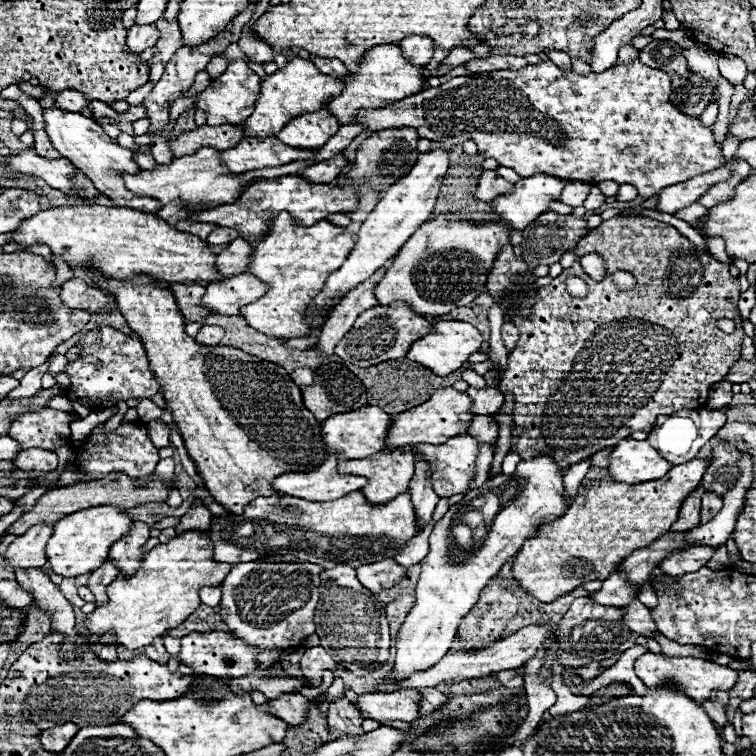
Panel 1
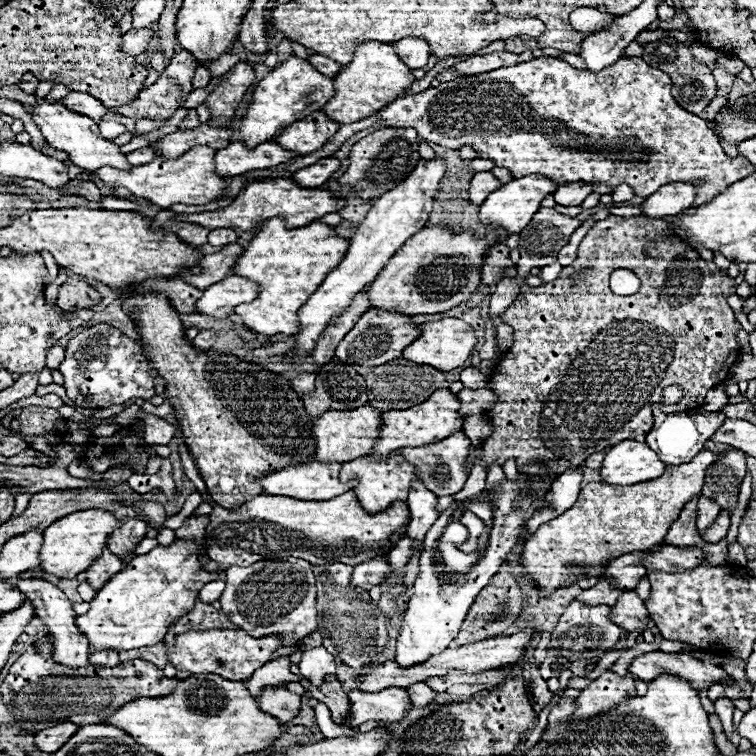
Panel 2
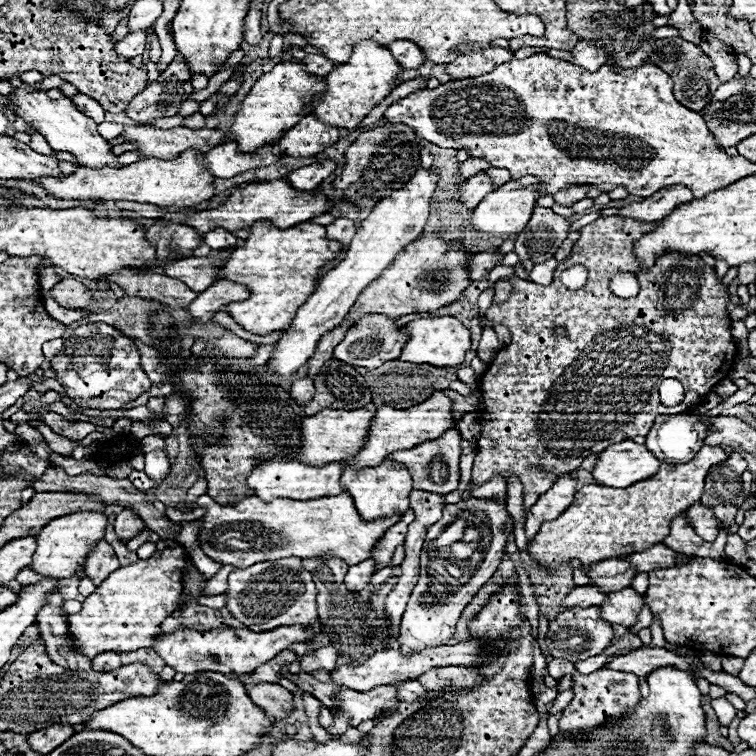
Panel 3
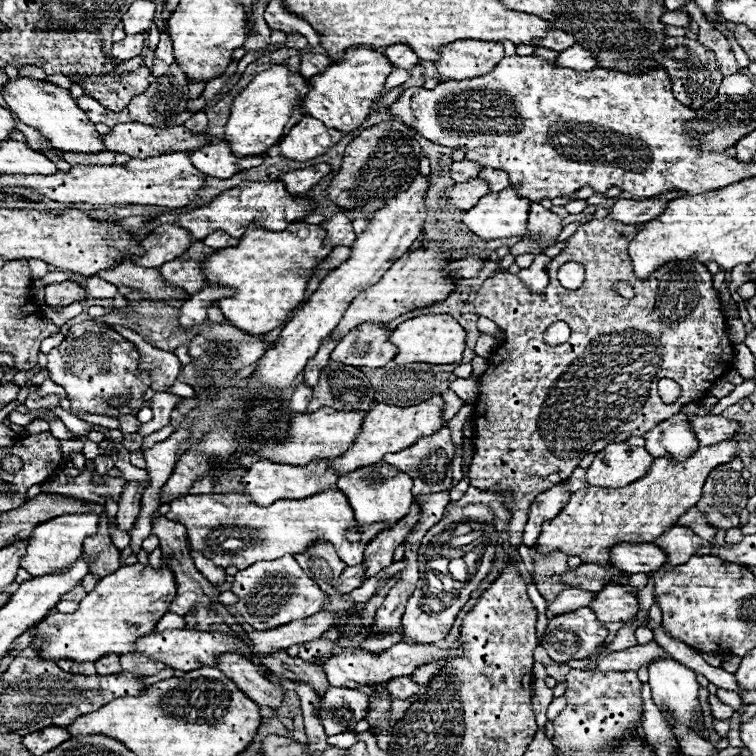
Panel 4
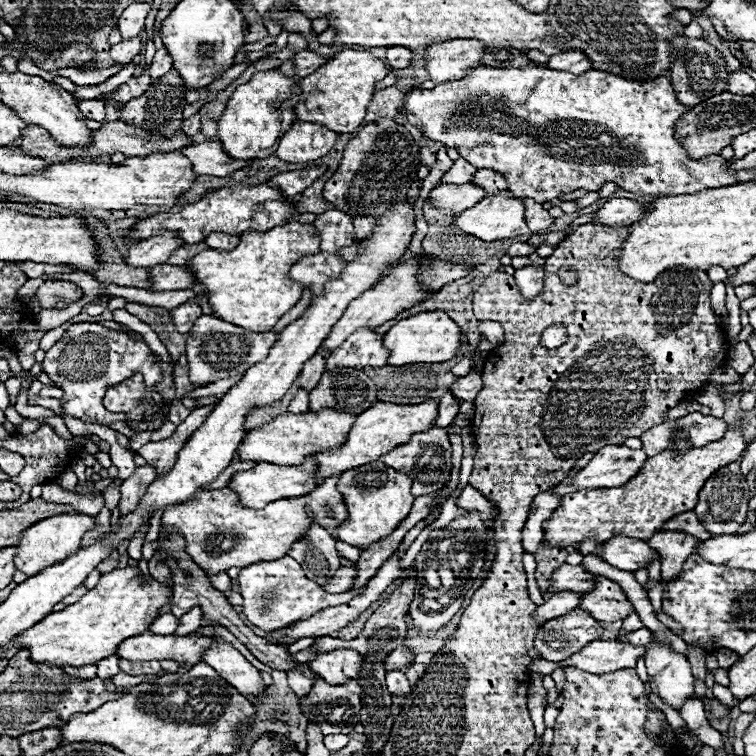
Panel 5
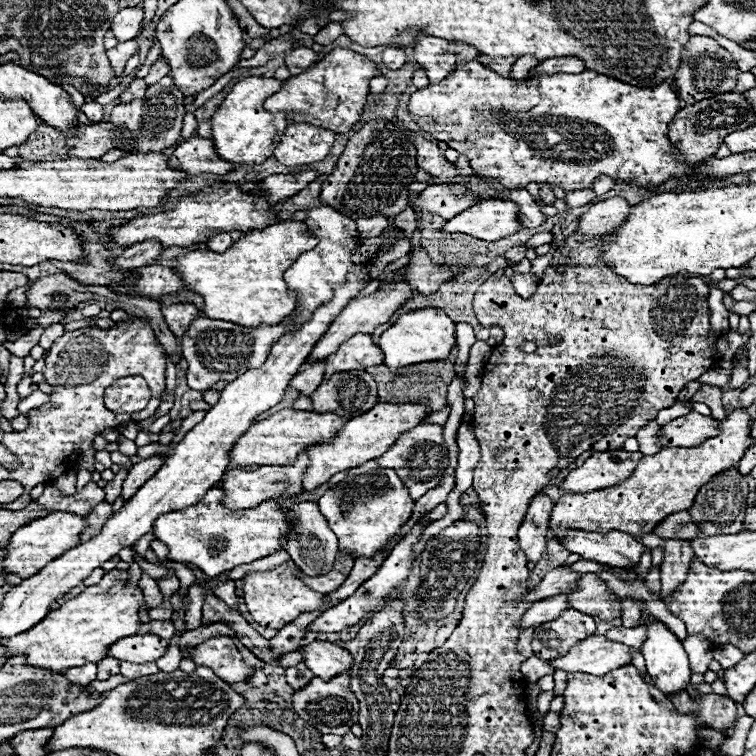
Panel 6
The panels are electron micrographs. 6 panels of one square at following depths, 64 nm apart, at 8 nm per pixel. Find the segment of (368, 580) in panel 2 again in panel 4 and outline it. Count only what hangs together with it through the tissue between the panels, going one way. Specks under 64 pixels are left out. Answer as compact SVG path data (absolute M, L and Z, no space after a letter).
M358 564L358 566L348 566L338 580L338 590L348 594L354 588L360 588L364 584L364 572L366 572L366 564Z

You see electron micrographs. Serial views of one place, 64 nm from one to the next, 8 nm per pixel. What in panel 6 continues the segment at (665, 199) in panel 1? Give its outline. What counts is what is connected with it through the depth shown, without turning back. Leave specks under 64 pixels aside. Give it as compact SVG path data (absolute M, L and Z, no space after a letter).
M620 196L608 198L608 200L594 204L586 214L580 216L578 232L582 232L586 238L606 234L622 226L622 222L626 222L628 216L630 216L628 200Z

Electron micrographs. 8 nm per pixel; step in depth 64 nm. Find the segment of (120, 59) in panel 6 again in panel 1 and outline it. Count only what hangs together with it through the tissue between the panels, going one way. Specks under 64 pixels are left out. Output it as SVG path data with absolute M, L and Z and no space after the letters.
M134 24L130 30L128 30L128 48L130 52L144 52L146 48L152 48L156 42L160 40L160 30L154 26L154 24L146 24L146 26L140 26L140 24Z

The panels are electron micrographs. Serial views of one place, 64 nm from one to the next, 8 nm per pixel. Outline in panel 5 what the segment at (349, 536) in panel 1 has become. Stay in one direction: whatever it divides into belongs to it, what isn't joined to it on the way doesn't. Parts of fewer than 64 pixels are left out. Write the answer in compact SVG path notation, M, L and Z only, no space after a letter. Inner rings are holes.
M330 476L312 494L300 498L282 498L266 504L260 510L240 506L238 496L230 488L198 492L198 498L194 498L194 502L186 502L186 506L168 506L162 516L162 528L174 528L182 532L182 536L186 538L186 552L208 574L224 572L232 566L246 568L260 560L278 560L286 556L290 552L290 546L306 536L306 526L310 526L310 522L326 526L330 536L336 540L338 554L356 564L362 550L346 546L346 542L338 540L336 536L338 524L342 524L342 520L348 518L342 494L336 490L338 478L340 476ZM226 538L234 540L234 546L230 550L222 550L222 542Z

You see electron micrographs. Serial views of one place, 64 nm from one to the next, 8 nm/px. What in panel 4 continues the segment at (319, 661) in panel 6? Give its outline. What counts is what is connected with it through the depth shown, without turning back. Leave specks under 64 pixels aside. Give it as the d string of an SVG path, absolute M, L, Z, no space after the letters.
M398 642L390 650L384 650L380 654L370 652L344 652L332 656L328 662L322 664L330 686L346 686L346 688L360 688L366 684L384 684L392 678L400 676L412 676L416 668L430 664L430 660L446 660L446 658L460 658L462 650L458 646L452 648L438 648L438 646L414 646L406 642Z

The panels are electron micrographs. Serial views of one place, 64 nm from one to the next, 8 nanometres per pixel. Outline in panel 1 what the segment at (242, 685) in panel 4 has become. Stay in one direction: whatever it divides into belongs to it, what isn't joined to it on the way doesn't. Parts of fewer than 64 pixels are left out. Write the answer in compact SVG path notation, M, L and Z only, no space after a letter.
M284 694L282 698L268 700L268 712L286 720L290 726L306 722L308 708L310 708L310 700L302 694Z

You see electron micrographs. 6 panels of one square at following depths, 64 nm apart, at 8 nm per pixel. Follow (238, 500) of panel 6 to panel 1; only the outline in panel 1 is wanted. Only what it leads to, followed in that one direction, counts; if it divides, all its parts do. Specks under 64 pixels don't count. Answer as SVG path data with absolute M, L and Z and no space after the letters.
M330 456L322 466L314 468L312 472L286 472L278 478L274 478L274 488L280 490L282 494L290 494L296 498L304 498L308 501L325 502L332 501L336 498L342 498L342 494L350 494L354 490L360 490L366 486L366 478L354 476L354 474L340 474L338 472L338 458Z

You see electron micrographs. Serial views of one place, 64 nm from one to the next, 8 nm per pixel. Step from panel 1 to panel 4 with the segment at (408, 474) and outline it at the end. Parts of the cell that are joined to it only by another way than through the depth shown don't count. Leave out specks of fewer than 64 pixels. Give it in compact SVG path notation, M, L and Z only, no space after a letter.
M378 462L374 466L366 466L366 468L358 468L354 472L346 472L338 478L338 488L348 496L348 502L354 510L356 522L358 524L374 524L374 522L386 522L390 528L392 524L396 524L400 518L404 518L414 502L412 496L412 478L394 468L394 466L386 466L386 462Z

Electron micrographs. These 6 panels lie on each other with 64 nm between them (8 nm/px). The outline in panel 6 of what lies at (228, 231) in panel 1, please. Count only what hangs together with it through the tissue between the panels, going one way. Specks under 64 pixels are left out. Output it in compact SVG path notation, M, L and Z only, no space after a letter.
M228 232L228 234L216 234L214 238L208 240L208 250L216 250L216 252L222 252L222 250L228 250L242 234L240 232Z

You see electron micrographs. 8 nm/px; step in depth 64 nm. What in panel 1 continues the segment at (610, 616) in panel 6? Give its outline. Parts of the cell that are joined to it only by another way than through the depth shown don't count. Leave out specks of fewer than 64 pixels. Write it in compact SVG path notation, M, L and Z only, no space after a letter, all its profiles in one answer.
M634 600L634 602L628 604L624 610L626 610L626 616L624 616L622 624L626 624L626 626L628 626L632 632L636 632L638 636L656 638L658 628L656 628L654 620L650 618L650 610L648 610L642 602Z

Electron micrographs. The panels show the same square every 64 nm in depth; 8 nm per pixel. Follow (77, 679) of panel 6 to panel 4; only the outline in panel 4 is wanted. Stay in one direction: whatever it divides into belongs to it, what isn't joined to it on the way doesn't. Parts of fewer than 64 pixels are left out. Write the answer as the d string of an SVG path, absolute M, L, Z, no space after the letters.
M62 660L62 662L56 662L56 664L62 670L70 670L74 674L96 674L92 662L66 662L66 660Z

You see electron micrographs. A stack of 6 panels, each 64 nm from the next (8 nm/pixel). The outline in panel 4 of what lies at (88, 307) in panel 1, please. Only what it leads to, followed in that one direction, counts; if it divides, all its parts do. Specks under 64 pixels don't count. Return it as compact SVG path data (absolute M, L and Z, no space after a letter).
M64 280L58 284L48 284L44 288L44 300L48 306L70 306L74 302L86 300L86 290L72 280Z

